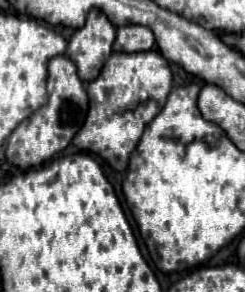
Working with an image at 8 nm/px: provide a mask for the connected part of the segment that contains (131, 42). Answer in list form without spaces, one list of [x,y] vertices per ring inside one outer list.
[[[129,24],[129,26],[121,26],[117,28],[117,40],[113,44],[115,52],[149,52],[155,46],[155,38],[153,32],[145,26],[137,26],[137,24]]]

